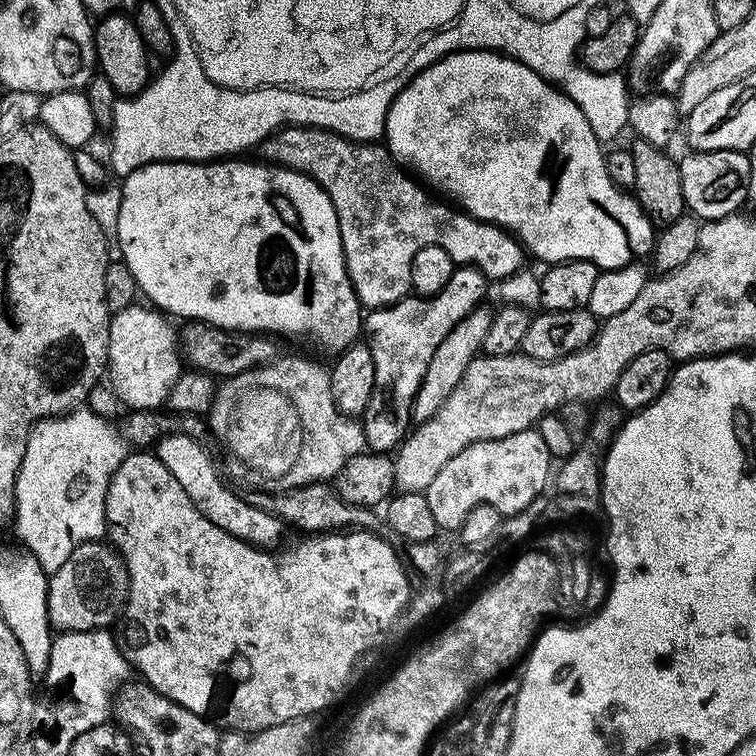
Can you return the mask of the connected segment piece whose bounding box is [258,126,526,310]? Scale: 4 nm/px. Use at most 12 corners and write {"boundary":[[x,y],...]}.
{"boundary":[[285,126],[273,166],[330,198],[365,309],[412,292],[422,246],[492,282],[525,267],[496,224],[447,208],[383,143]]}

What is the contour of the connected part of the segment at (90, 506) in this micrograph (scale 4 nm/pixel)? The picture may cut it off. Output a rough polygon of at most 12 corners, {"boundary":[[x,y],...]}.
{"boundary":[[87,406],[33,424],[19,543],[46,573],[105,539],[129,452]]}

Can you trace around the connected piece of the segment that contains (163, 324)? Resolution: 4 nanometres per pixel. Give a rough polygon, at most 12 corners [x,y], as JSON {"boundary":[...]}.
{"boundary":[[112,316],[106,380],[121,405],[163,409],[182,371],[173,321]]}

